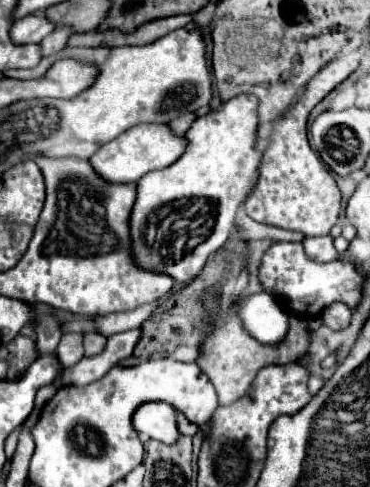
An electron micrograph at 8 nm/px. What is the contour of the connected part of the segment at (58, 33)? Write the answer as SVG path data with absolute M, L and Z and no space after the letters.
M63 26L63 28L55 28L51 34L47 34L47 36L39 42L41 56L43 56L43 58L47 58L47 56L51 56L51 54L59 52L61 48L65 48L65 42L67 42L69 34L71 34L71 30L69 30L69 28L65 28L65 26Z

